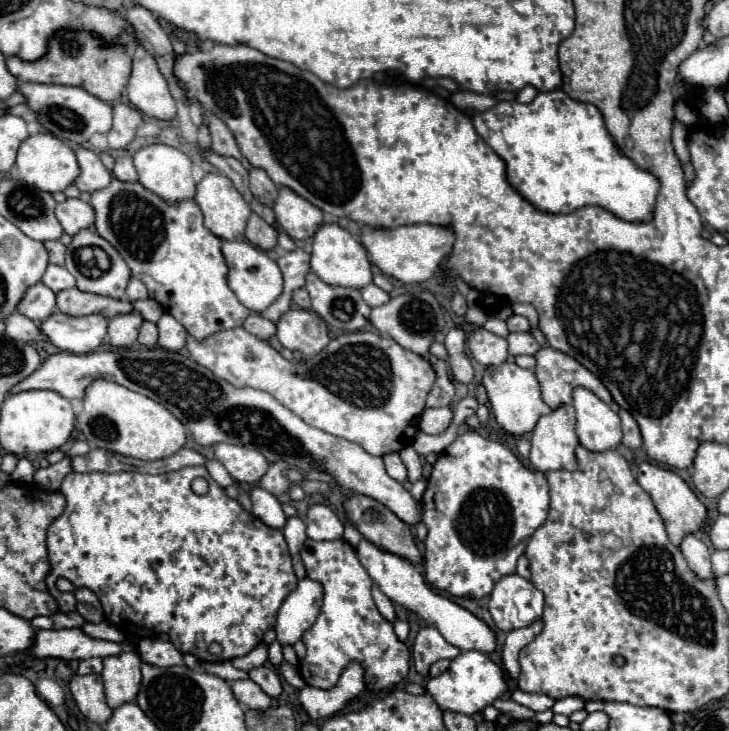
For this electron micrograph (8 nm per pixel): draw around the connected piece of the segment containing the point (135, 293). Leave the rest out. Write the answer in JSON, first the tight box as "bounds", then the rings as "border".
{"bounds":[126,279,148,301],"border":[[[132,279],[128,283],[128,289],[126,289],[126,295],[130,301],[138,301],[138,299],[148,299],[148,293],[146,293],[146,287],[142,281],[138,279]]]}

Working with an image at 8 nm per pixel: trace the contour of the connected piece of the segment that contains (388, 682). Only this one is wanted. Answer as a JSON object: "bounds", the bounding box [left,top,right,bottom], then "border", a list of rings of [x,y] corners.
{"bounds":[300,539,410,693],"border":[[[306,539],[300,551],[302,563],[310,579],[318,581],[324,589],[324,601],[316,623],[302,635],[306,645],[306,657],[300,661],[300,675],[306,685],[318,689],[336,687],[342,671],[348,663],[360,663],[364,667],[364,677],[376,677],[376,683],[366,683],[372,693],[390,689],[406,679],[410,669],[410,651],[396,637],[394,627],[386,621],[370,595],[372,579],[368,571],[360,565],[356,551],[342,539],[338,541],[314,541]]]}

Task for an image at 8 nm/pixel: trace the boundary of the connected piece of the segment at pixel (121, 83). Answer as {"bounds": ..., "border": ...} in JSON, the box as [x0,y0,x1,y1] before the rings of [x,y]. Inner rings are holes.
{"bounds":[6,31,132,103],"border":[[[60,31],[58,35],[52,37],[50,49],[42,59],[38,59],[34,63],[26,63],[18,57],[8,57],[6,65],[8,65],[8,71],[14,77],[18,77],[20,81],[82,87],[88,93],[92,93],[94,97],[98,97],[106,103],[114,103],[122,95],[122,91],[130,79],[132,57],[128,55],[128,51],[124,47],[118,47],[118,45],[104,47],[102,41],[94,39],[88,33]]]}

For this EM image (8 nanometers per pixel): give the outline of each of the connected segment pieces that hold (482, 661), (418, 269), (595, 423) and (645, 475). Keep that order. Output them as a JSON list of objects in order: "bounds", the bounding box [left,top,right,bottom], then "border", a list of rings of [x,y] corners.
[{"bounds":[426,651,508,715],"border":[[[462,651],[456,659],[452,659],[448,671],[428,679],[426,691],[434,697],[442,711],[474,715],[484,711],[484,707],[492,705],[496,699],[500,699],[508,691],[508,683],[502,667],[498,667],[486,653]]]},{"bounds":[360,225,454,283],"border":[[[362,225],[360,243],[370,253],[372,263],[388,277],[394,277],[402,283],[422,283],[438,273],[442,259],[454,245],[454,233],[436,225],[406,225],[394,229],[374,229],[370,225]]]},{"bounds":[572,387,622,453],"border":[[[584,387],[574,389],[572,397],[576,409],[576,435],[580,445],[594,453],[616,449],[622,443],[620,417]]]},{"bounds":[636,463,706,547],"border":[[[640,463],[636,479],[638,479],[640,487],[652,497],[652,501],[666,525],[668,537],[676,547],[682,543],[682,539],[686,535],[700,531],[700,527],[706,521],[706,507],[700,503],[700,499],[694,495],[694,491],[686,485],[686,481],[680,475],[676,475],[670,469],[662,469],[658,465],[652,465],[652,463]]]}]

